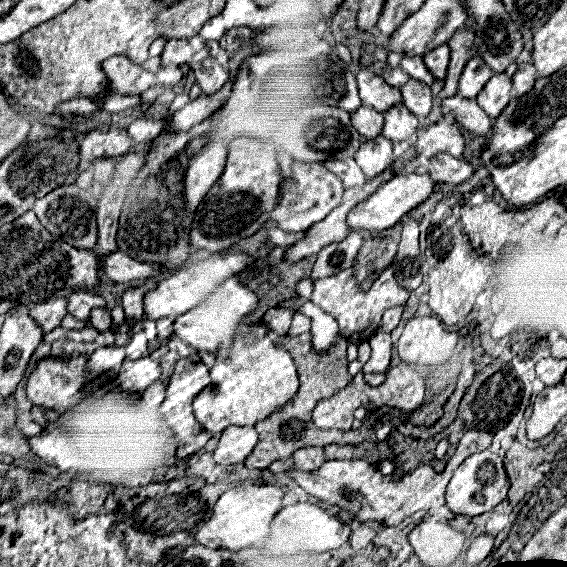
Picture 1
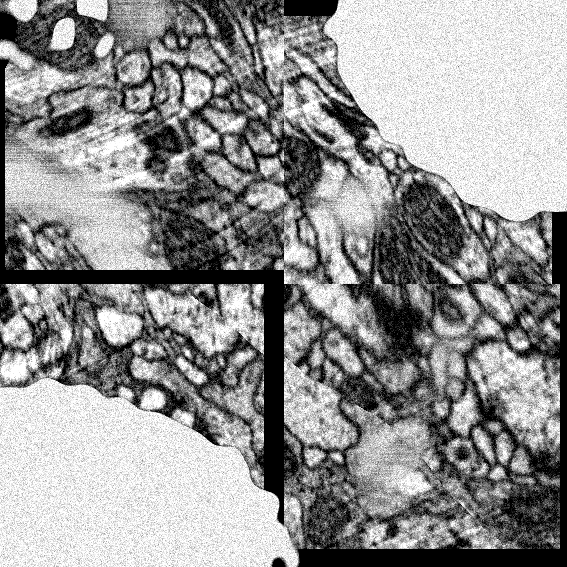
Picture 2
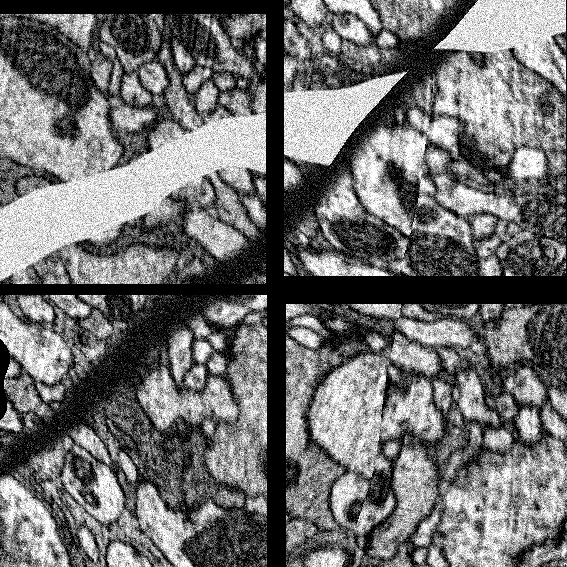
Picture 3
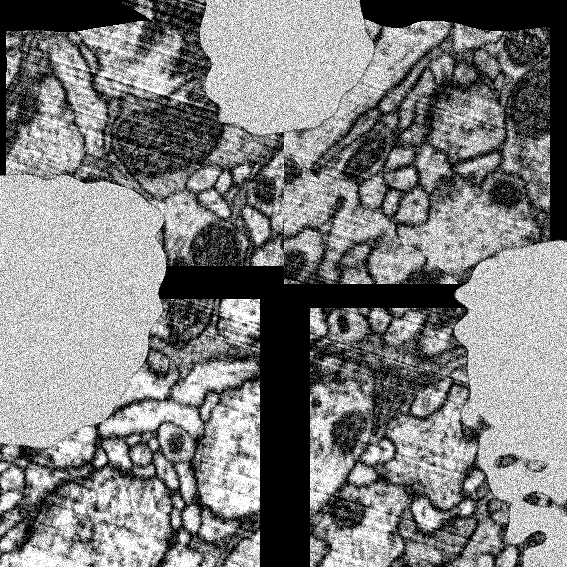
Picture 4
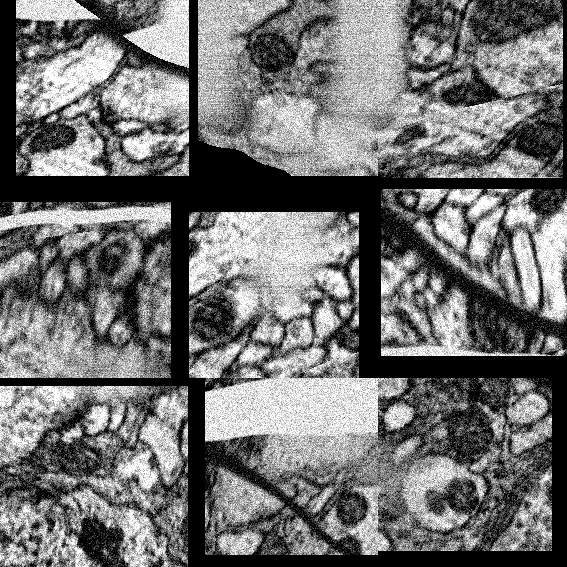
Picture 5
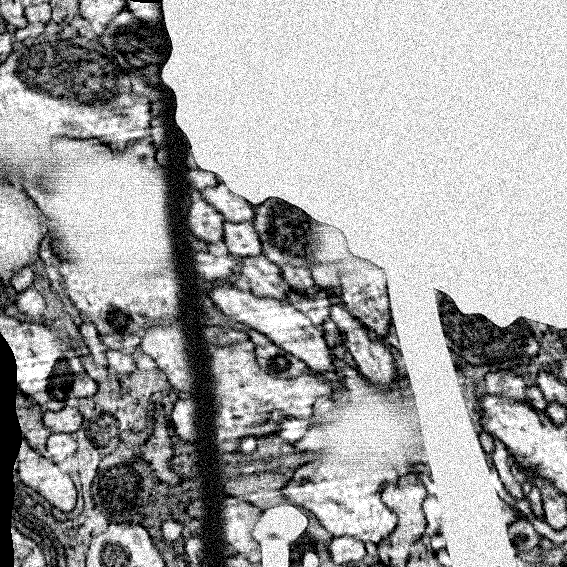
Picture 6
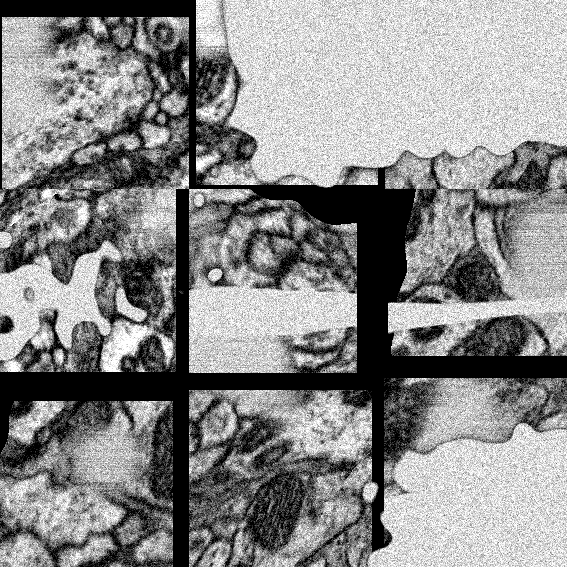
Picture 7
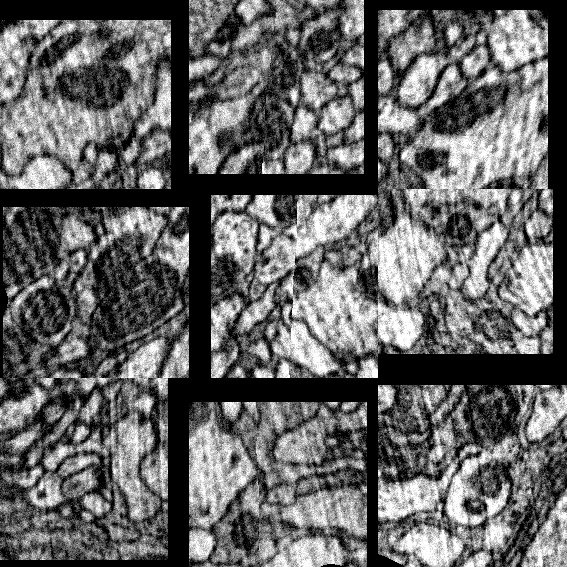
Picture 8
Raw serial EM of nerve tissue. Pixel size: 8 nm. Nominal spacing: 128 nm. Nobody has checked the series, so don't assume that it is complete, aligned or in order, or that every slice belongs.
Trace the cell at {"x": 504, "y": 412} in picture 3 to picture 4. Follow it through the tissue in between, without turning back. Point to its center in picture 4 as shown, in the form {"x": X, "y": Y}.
{"x": 141, "y": 456}

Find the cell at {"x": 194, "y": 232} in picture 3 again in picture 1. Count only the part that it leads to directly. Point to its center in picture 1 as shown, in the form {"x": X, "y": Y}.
{"x": 394, "y": 198}

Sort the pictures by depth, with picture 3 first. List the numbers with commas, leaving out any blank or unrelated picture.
3, 1, 8, 6, 2, 5, 7, 4

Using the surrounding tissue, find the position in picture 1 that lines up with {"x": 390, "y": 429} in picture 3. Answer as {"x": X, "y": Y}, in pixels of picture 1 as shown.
{"x": 210, "y": 345}

